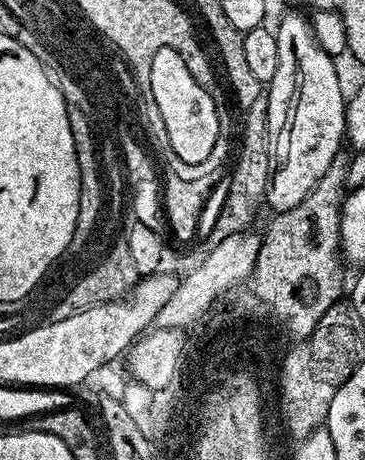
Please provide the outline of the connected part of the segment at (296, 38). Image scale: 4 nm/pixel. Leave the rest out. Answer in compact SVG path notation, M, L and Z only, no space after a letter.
M288 16L275 29L278 42L278 70L271 84L267 85L268 94L268 153L272 156L272 176L268 180L267 207L279 214L298 206L306 194L330 170L332 161L341 155L340 143L345 143L344 110L346 92L340 89L340 76L336 73L337 61L322 50L312 32L312 25L300 16Z

